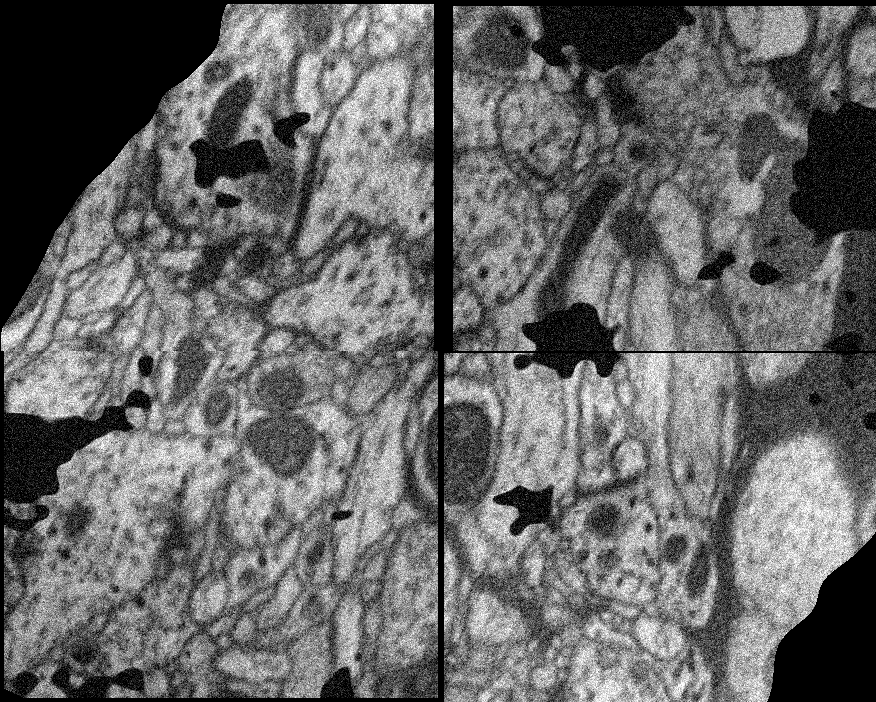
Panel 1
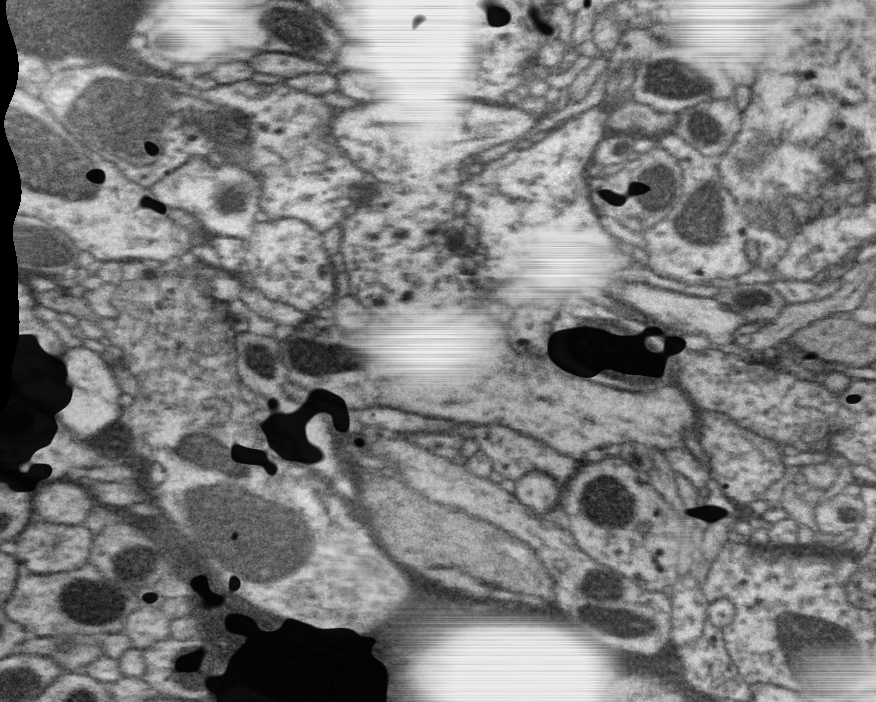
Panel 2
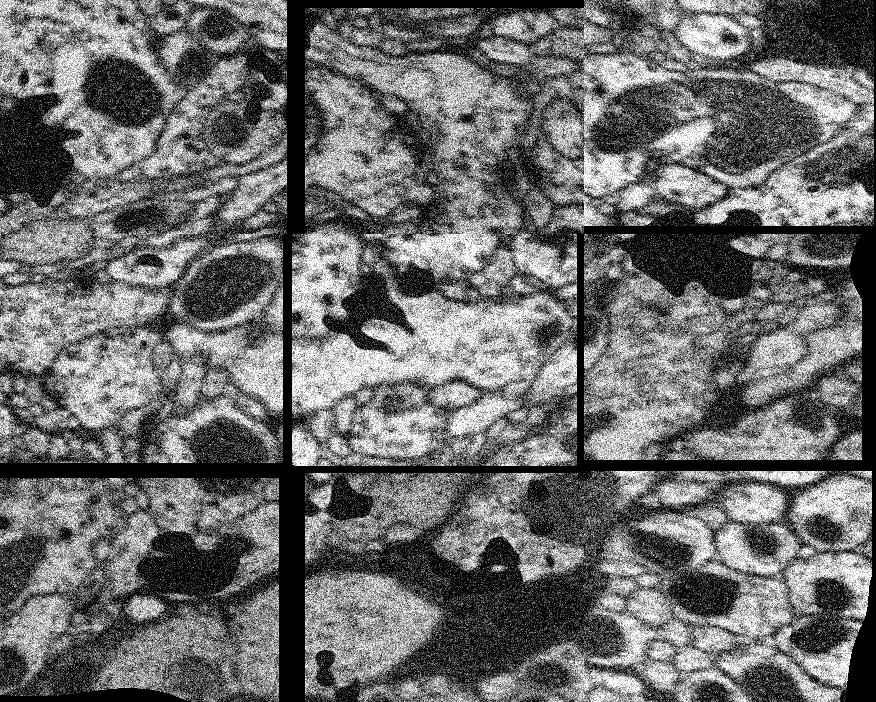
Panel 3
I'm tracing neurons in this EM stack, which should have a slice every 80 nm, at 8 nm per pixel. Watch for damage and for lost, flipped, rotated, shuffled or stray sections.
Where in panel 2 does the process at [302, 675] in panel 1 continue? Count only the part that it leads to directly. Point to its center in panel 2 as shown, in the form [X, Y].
[836, 338]

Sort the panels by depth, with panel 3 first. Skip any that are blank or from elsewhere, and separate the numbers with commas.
3, 2, 1

